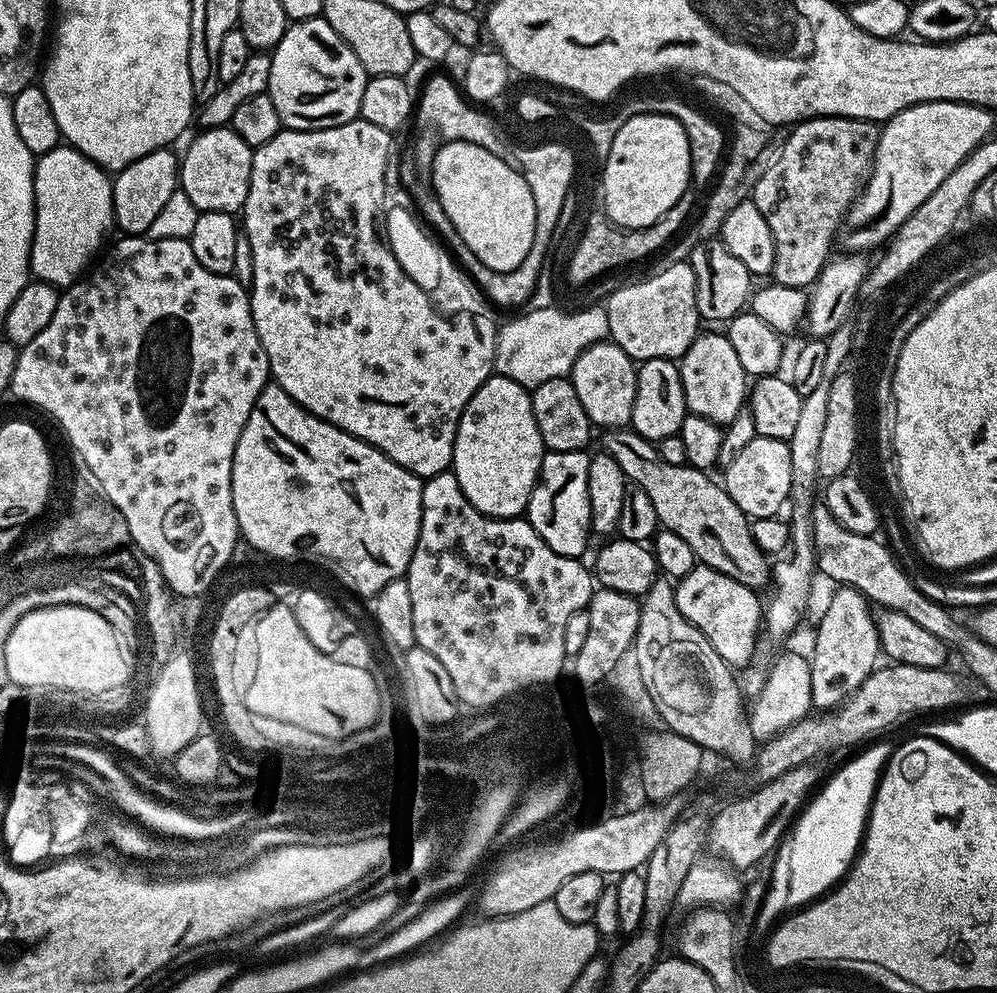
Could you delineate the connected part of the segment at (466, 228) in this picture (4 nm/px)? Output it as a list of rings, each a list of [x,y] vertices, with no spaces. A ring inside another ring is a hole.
[[[450,141],[436,152],[432,189],[447,223],[460,235],[459,243],[469,247],[490,270],[514,270],[527,256],[533,255],[534,197],[523,173],[504,156],[470,142]]]

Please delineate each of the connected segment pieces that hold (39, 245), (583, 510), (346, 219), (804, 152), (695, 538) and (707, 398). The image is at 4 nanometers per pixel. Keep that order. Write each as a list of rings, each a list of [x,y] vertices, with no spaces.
[[[58,146],[54,150],[50,150],[46,154],[38,157],[36,169],[34,170],[34,238],[32,239],[32,249],[30,250],[30,272],[33,277],[47,284],[52,284],[58,290],[67,290],[81,279],[89,271],[92,259],[96,256],[96,251],[104,244],[104,239],[108,236],[108,231],[113,231],[116,219],[114,218],[114,194],[112,193],[113,177],[100,168],[90,158],[86,158],[78,151],[77,148],[71,146]]]
[[[545,451],[544,461],[540,467],[540,476],[536,480],[534,490],[530,494],[530,502],[526,519],[534,526],[534,530],[554,550],[563,556],[583,557],[588,548],[588,536],[592,532],[590,518],[590,490],[588,475],[590,474],[589,453],[550,452]]]
[[[357,118],[342,126],[330,126],[322,130],[282,130],[277,136],[270,138],[270,142],[253,151],[250,190],[242,209],[242,230],[246,238],[250,238],[250,254],[254,254],[250,306],[254,330],[258,330],[258,338],[266,350],[268,371],[275,384],[282,386],[282,390],[286,390],[286,394],[294,398],[298,406],[302,406],[319,420],[338,426],[338,430],[346,430],[346,434],[354,438],[362,438],[362,442],[374,446],[382,454],[398,462],[398,466],[410,470],[410,474],[427,478],[451,469],[454,438],[462,410],[466,402],[474,398],[478,386],[482,386],[482,382],[486,382],[494,372],[498,324],[488,314],[479,319],[478,328],[472,327],[472,320],[466,316],[461,316],[454,324],[440,320],[432,312],[432,308],[428,307],[424,296],[421,296],[422,288],[398,264],[398,259],[388,248],[388,242],[382,238],[381,229],[376,229],[376,222],[378,226],[386,208],[384,187],[388,184],[388,151],[392,146],[394,147],[393,137],[382,130],[382,126],[374,126],[374,122]]]
[[[816,116],[813,120],[799,121],[789,132],[792,133],[783,137],[780,152],[774,162],[770,162],[770,166],[752,187],[750,198],[758,206],[762,218],[766,218],[770,234],[774,234],[776,245],[771,279],[782,286],[807,289],[816,283],[821,270],[833,255],[832,239],[836,236],[836,226],[839,220],[841,223],[847,217],[848,209],[856,201],[868,173],[872,170],[880,128],[871,120]]]
[[[631,427],[610,428],[603,433],[603,436],[603,451],[608,452],[610,458],[614,458],[614,462],[618,462],[618,466],[622,466],[624,477],[629,482],[637,488],[646,490],[646,495],[649,496],[654,511],[658,513],[658,522],[663,531],[678,534],[678,538],[682,538],[690,545],[690,550],[694,550],[697,561],[705,564],[706,567],[718,570],[730,578],[742,582],[742,586],[753,590],[769,587],[769,557],[760,549],[758,542],[754,542],[749,516],[742,510],[738,510],[734,498],[730,498],[730,494],[719,479],[711,480],[708,477],[711,475],[705,469],[694,468],[689,463],[682,466],[670,466],[670,462],[666,462],[660,456],[659,447],[653,441],[642,438],[637,432],[633,432]]]
[[[701,331],[686,354],[679,357],[678,363],[682,369],[680,377],[686,406],[691,415],[726,426],[737,414],[745,411],[750,395],[750,378],[742,370],[742,362],[738,362],[738,354],[723,331]]]

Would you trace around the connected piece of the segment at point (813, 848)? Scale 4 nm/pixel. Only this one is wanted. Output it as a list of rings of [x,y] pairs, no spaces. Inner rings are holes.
[[[880,742],[869,743],[860,750],[865,752],[857,751],[855,753],[857,756],[849,764],[842,765],[829,780],[827,777],[819,791],[805,803],[797,815],[788,836],[792,842],[792,903],[790,903],[792,910],[807,906],[813,900],[819,900],[825,892],[835,888],[844,879],[844,875],[856,858],[856,853],[860,851],[860,841],[864,839],[868,812],[872,809],[872,799],[876,796],[876,785],[880,783],[880,773],[883,772],[894,751],[893,745],[876,743]]]

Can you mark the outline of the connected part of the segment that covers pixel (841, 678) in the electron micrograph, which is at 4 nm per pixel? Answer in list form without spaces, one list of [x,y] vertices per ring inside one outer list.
[[[840,586],[835,590],[837,592],[829,598],[820,616],[816,641],[810,653],[810,690],[813,691],[812,707],[816,710],[831,710],[843,704],[854,694],[854,690],[858,690],[858,686],[862,686],[862,682],[866,682],[870,673],[876,671],[876,659],[882,656],[876,617],[870,601],[852,587]]]

